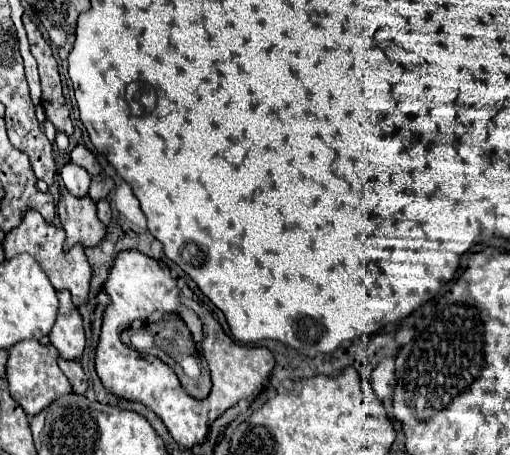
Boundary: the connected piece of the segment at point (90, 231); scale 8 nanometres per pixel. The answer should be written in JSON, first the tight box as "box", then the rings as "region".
{"box":[56,187,106,249],"region":[[[60,187],[56,213],[66,231],[66,241],[64,241],[64,245],[68,245],[66,249],[74,247],[74,243],[92,247],[104,239],[106,227],[96,217],[96,203],[90,199],[90,195],[74,197],[68,193],[68,189]]]}

